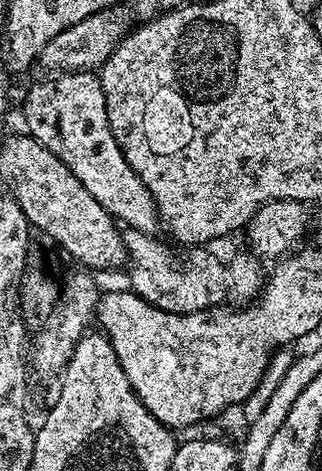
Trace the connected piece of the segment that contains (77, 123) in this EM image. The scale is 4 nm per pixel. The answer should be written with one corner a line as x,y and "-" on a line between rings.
81,71
60,73
49,77
52,77
49,81
38,82
29,91
28,98
24,101
24,121
28,124
27,132
35,141
54,151
54,155
58,155
58,159
62,159
62,163
66,163
66,167
74,171
78,183
82,183
82,187
86,187
86,191
90,191
90,195
94,195
94,199
98,199
98,203
106,207
106,211
113,219
120,223
125,221
123,224
129,229
155,234
156,225
158,226
156,200
150,195
146,183
142,183
140,176
132,170
110,131
110,123
106,115
106,95
99,76
92,71

